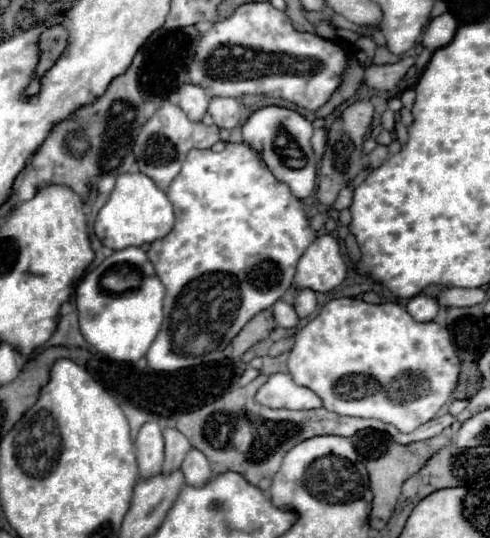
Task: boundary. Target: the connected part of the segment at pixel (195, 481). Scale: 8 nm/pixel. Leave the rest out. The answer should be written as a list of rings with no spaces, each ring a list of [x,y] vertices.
[[[191,449],[181,465],[181,471],[185,475],[185,483],[193,487],[203,487],[211,481],[213,473],[209,467],[209,461],[205,461],[203,453],[197,453],[197,449]]]

